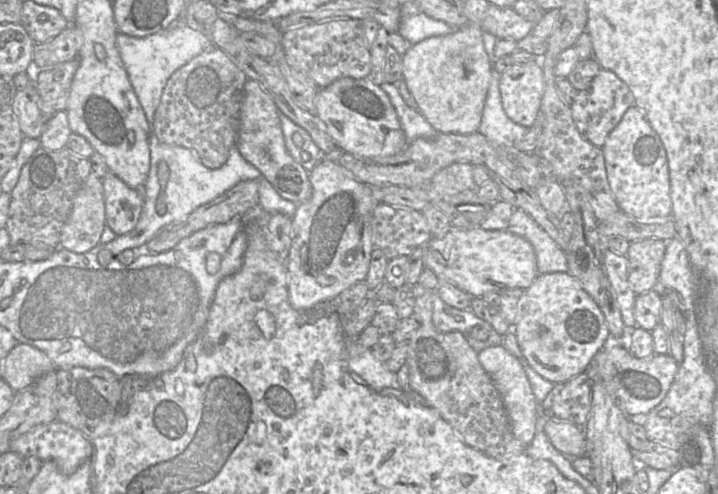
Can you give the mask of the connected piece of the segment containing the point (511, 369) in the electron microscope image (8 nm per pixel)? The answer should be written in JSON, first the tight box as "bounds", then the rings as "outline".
{"bounds":[478,346,537,445],"outline":[[[504,346],[486,348],[478,354],[478,359],[501,395],[515,439],[523,445],[530,444],[536,434],[537,400],[522,364]]]}

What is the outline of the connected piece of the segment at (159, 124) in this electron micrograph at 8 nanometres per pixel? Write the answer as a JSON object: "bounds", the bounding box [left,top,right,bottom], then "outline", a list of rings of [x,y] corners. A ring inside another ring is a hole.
{"bounds":[153,45,248,168],"outline":[[[215,45],[212,49],[208,49],[199,56],[191,59],[186,65],[179,68],[171,75],[164,87],[159,106],[157,107],[154,114],[153,131],[159,142],[167,145],[174,145],[191,149],[192,151],[196,152],[197,156],[200,158],[201,163],[207,168],[220,168],[227,161],[230,150],[236,146],[238,131],[240,129],[240,116],[244,95],[244,85],[247,79],[248,78],[246,74],[240,68],[238,68],[220,48]]]}

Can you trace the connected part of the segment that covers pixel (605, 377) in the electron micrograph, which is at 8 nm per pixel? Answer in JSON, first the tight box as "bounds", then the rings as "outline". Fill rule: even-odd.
{"bounds":[585,335,679,416],"outline":[[[610,335],[604,346],[597,352],[585,371],[593,380],[602,380],[611,390],[621,410],[628,416],[647,414],[666,396],[679,364],[670,354],[652,354],[636,358]]]}

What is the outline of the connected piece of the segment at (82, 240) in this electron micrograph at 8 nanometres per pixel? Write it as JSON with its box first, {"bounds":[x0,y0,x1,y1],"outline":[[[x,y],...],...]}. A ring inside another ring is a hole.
{"bounds":[59,172,105,253],"outline":[[[91,172],[74,197],[60,235],[59,248],[85,253],[100,243],[105,226],[102,179]]]}

